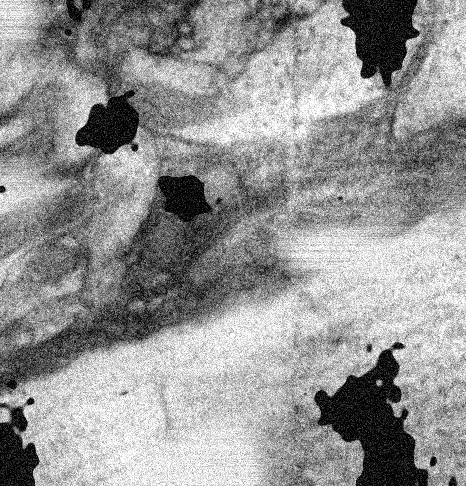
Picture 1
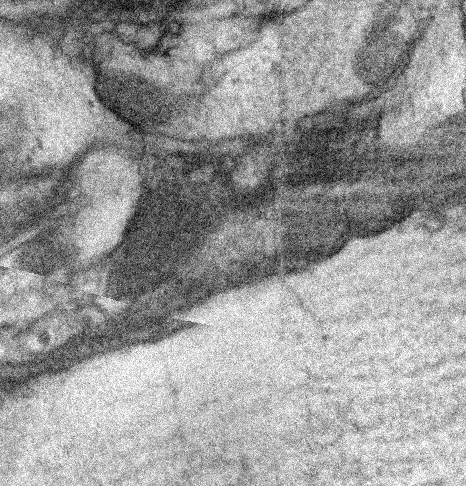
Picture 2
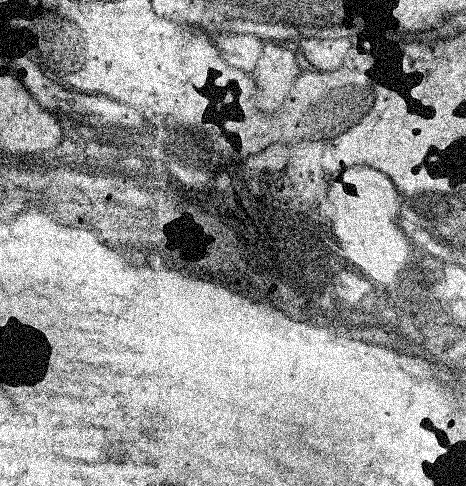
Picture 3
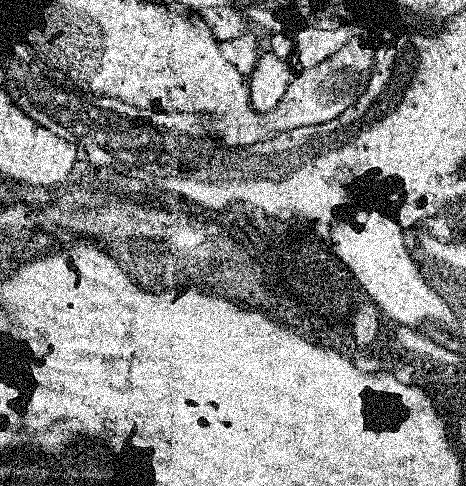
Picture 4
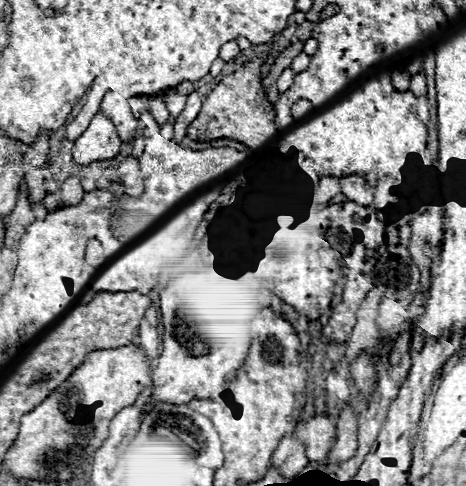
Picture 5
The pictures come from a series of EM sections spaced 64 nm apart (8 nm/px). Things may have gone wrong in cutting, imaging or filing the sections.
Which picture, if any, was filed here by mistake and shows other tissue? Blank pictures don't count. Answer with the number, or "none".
5

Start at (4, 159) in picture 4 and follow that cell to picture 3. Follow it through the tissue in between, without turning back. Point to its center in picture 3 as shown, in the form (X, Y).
(20, 126)

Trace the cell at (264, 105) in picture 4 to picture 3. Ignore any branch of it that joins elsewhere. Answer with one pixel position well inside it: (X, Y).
(274, 73)

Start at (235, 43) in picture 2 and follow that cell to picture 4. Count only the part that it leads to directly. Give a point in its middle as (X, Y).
(241, 50)

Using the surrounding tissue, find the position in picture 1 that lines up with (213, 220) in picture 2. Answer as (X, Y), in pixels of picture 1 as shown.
(226, 224)

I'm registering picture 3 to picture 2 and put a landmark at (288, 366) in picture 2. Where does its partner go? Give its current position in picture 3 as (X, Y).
(177, 351)

